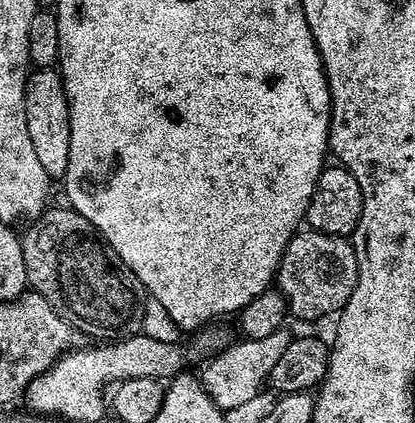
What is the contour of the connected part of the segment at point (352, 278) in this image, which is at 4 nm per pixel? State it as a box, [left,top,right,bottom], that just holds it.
[277,230,361,320]

